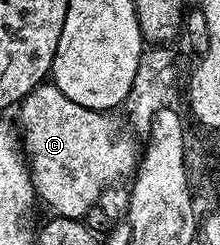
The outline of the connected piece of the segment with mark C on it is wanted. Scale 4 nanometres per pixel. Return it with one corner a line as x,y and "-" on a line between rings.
43,84
22,99
17,107
18,122
22,125
20,146
28,159
30,180
39,199
42,198
54,209
53,213
60,218
85,219
92,207
99,205
99,198
107,186
117,183
121,174
133,175
138,169
140,144
127,123
122,123
114,112
89,110
64,96
60,88
52,84

